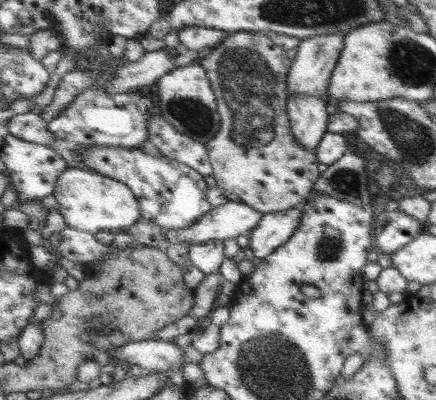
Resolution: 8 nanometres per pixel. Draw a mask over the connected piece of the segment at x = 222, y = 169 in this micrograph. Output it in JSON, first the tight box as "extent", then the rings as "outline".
{"extent":[195,31,319,215],"outline":[[[253,31],[231,33],[221,45],[199,51],[195,59],[207,73],[221,117],[217,135],[205,143],[213,179],[223,193],[263,215],[287,211],[303,203],[319,177],[315,153],[301,147],[289,135],[285,79],[291,61],[285,49],[275,45],[267,35]]]}

